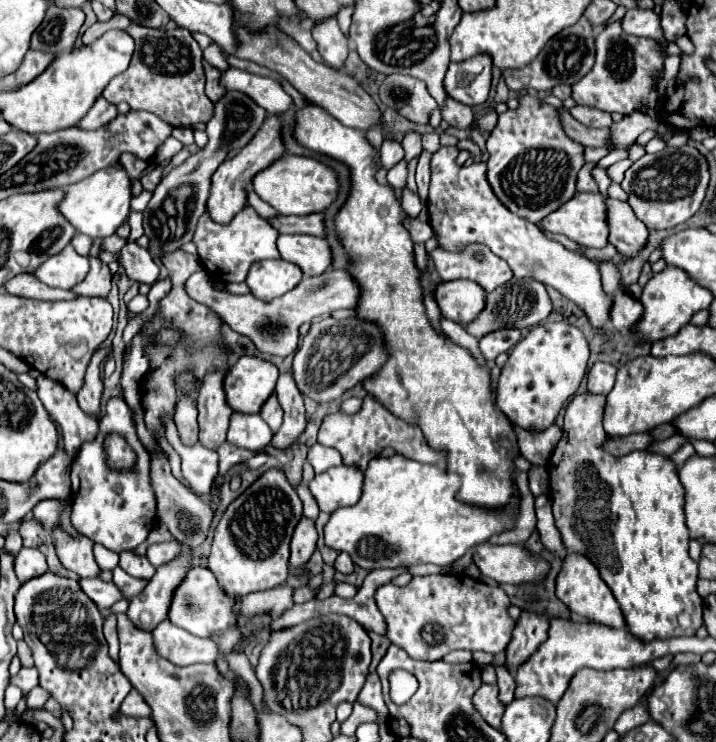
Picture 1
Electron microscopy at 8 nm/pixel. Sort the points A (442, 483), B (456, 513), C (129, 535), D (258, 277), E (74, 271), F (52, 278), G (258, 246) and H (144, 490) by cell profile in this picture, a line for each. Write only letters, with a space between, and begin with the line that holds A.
A B
C H
D
E F
G

